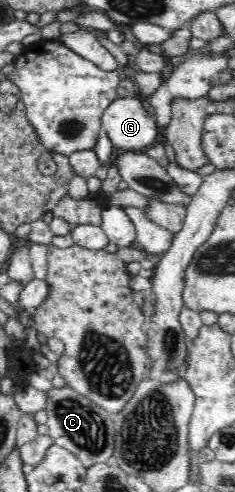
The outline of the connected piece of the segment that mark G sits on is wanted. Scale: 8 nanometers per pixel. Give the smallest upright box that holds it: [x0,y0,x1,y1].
[100,96,156,151]

